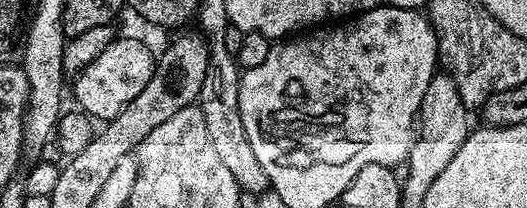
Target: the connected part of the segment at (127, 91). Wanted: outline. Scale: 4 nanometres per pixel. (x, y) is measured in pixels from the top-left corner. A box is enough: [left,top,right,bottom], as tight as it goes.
[71,38,155,122]

